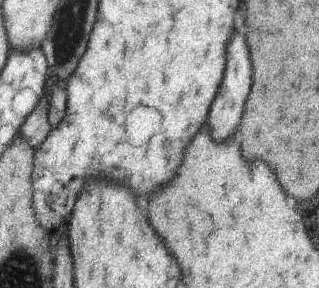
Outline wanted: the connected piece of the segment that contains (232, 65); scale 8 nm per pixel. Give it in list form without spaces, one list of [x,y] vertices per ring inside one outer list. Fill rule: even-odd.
[[[234,32],[234,38],[230,38],[230,50],[226,50],[226,78],[222,78],[222,90],[218,90],[214,110],[210,110],[210,126],[216,140],[224,140],[236,130],[250,88],[250,74],[246,42]]]

